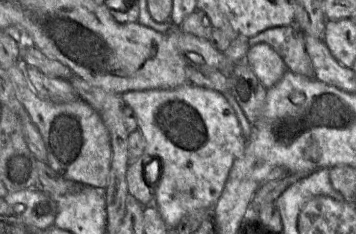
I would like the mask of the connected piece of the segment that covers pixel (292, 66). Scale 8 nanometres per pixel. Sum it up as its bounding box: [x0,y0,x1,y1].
[248,24,313,77]

